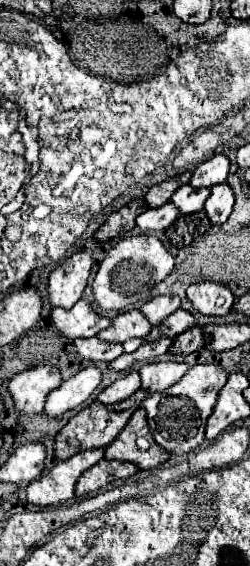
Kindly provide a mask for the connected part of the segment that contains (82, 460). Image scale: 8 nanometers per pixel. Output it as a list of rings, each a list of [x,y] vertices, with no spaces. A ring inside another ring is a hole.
[[[104,447],[86,449],[66,461],[56,461],[52,469],[28,485],[28,503],[40,507],[64,505],[74,497],[74,485],[78,477],[100,459],[104,459]]]

